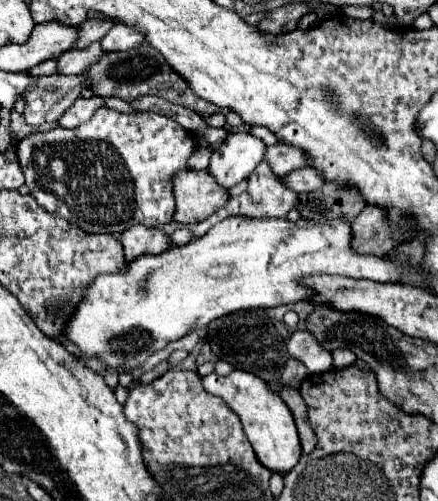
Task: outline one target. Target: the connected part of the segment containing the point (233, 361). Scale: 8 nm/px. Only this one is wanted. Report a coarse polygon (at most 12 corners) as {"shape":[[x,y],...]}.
{"shape":[[265,310],[211,324],[211,352],[265,382],[289,352]]}

